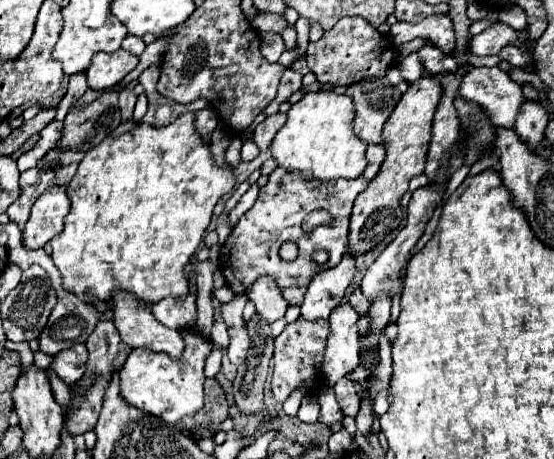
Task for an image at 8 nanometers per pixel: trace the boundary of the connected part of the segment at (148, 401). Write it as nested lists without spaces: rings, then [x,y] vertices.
[[[182,331],[186,349],[180,359],[170,359],[164,353],[132,349],[124,367],[120,369],[120,395],[132,407],[164,419],[168,425],[176,425],[178,419],[194,415],[202,409],[202,385],[204,385],[204,359],[212,351],[212,343],[196,331]]]

